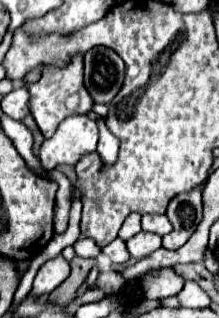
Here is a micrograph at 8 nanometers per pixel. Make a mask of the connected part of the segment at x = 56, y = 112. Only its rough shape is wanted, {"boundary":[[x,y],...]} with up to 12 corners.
{"boundary":[[83,57],[63,69],[45,65],[25,85],[29,111],[45,139],[63,119],[87,115]]}

